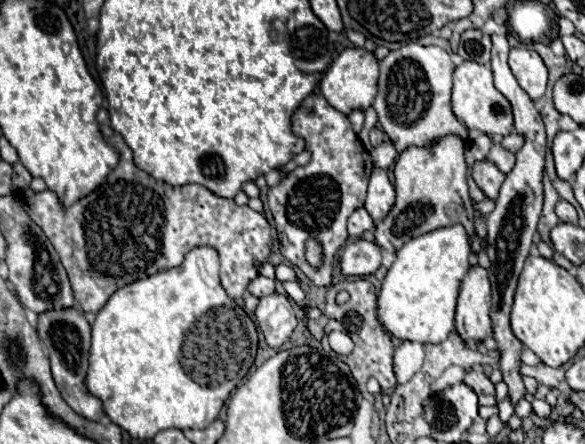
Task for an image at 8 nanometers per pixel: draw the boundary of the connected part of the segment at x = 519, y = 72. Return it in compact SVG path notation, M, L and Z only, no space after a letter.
M517 46L511 48L509 66L519 86L529 94L533 102L537 102L545 94L545 86L547 86L547 68L541 56L525 46Z

